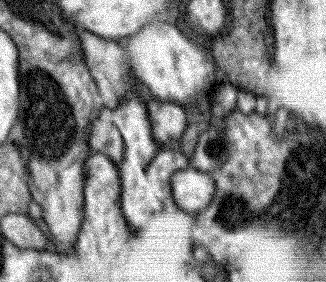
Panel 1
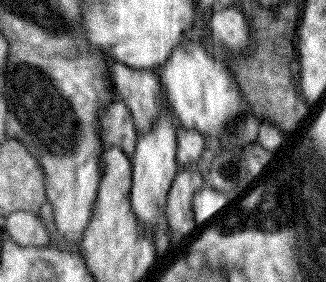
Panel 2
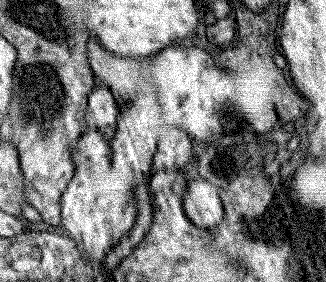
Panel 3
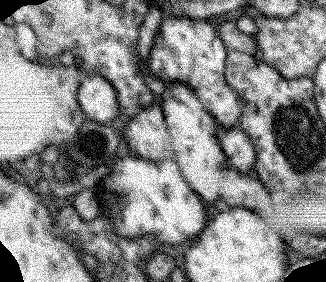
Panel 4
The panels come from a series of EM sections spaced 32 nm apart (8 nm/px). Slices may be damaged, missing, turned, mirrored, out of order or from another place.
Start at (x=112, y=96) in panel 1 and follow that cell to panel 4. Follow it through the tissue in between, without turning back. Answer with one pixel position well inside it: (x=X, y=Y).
(x=236, y=190)

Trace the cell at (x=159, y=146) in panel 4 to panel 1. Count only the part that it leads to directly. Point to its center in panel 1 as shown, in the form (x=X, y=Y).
(x=169, y=117)

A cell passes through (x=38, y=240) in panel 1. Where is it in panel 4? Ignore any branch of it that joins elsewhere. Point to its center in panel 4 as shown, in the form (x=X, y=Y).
(x=278, y=0)

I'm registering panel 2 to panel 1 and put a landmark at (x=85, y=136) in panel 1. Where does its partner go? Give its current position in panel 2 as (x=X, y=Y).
(x=95, y=131)

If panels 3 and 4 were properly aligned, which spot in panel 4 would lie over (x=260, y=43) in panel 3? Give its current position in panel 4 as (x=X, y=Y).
(x=114, y=272)

